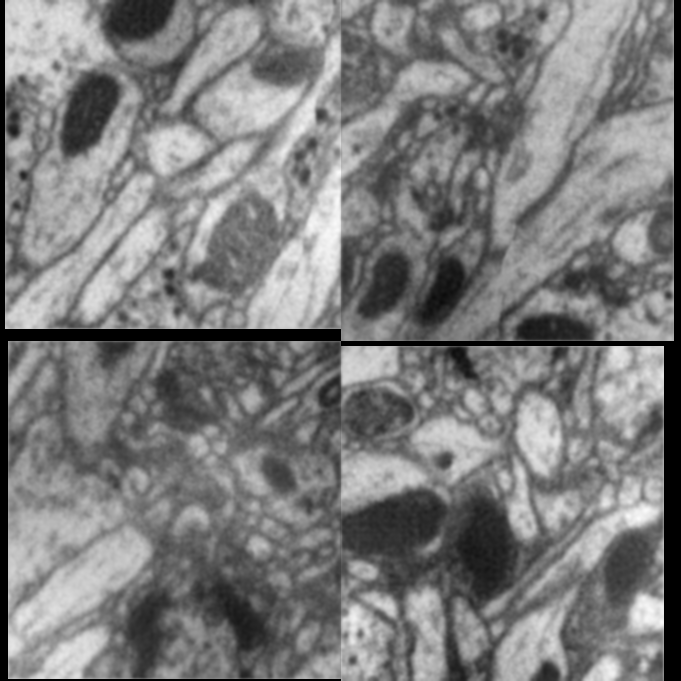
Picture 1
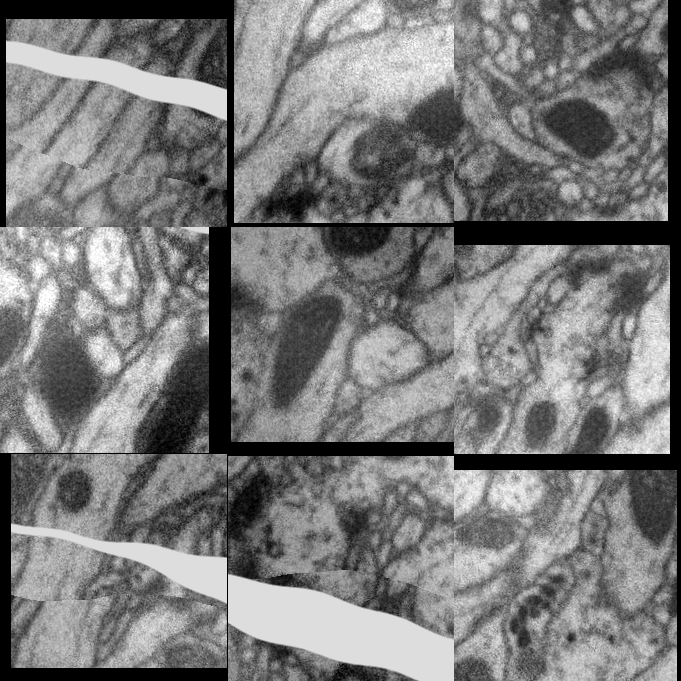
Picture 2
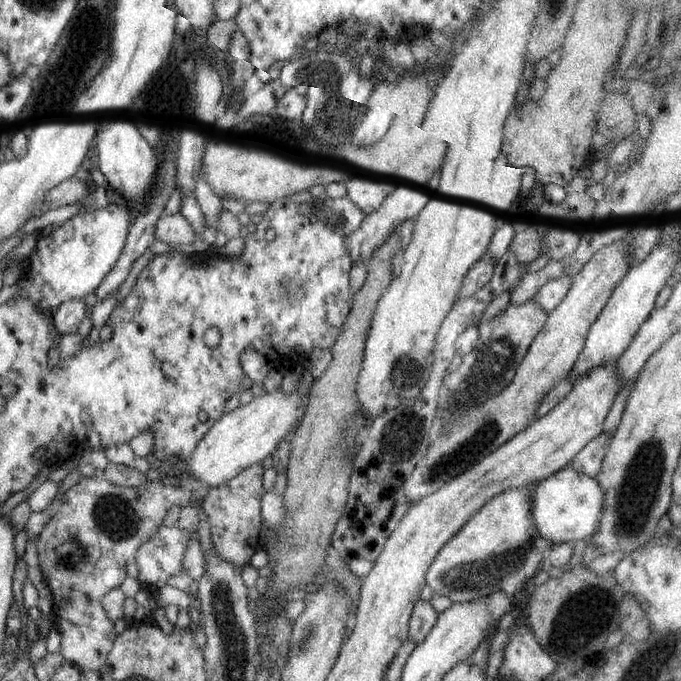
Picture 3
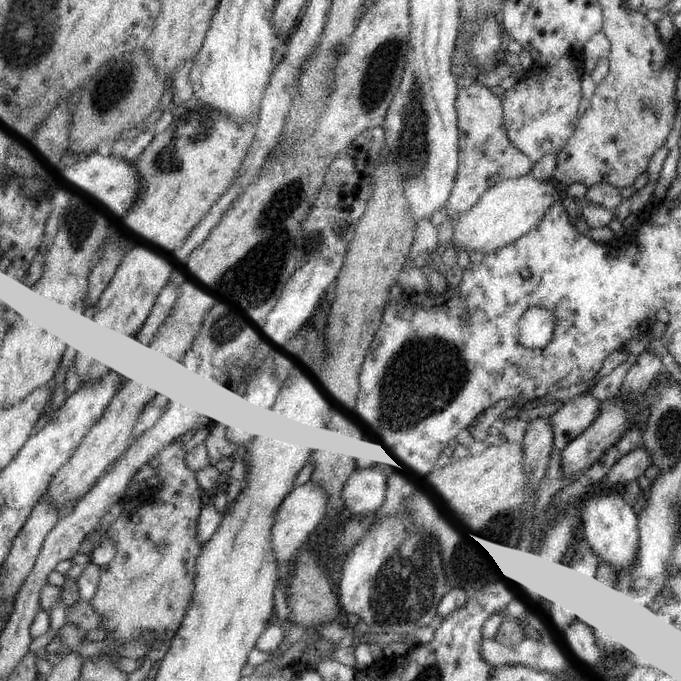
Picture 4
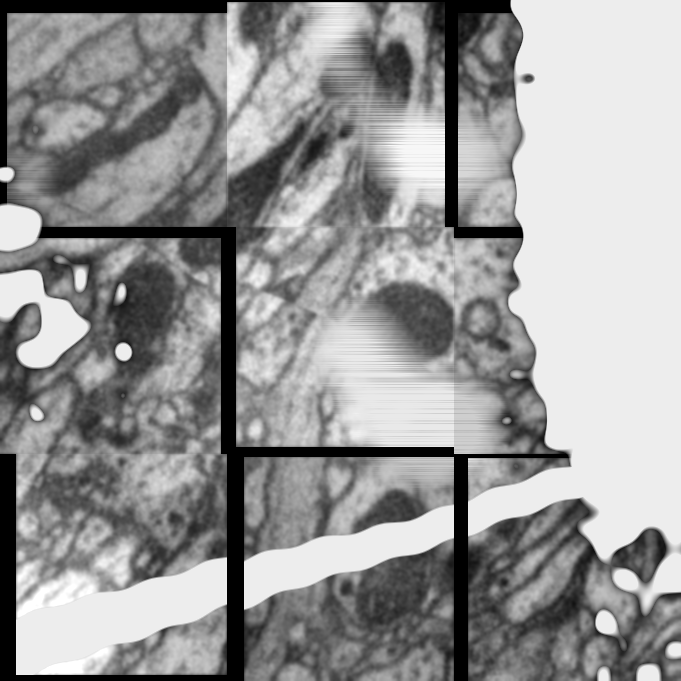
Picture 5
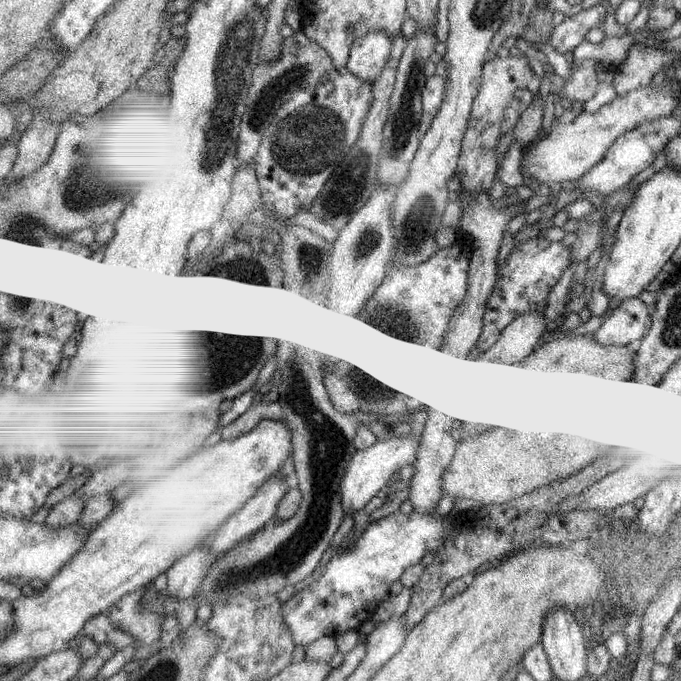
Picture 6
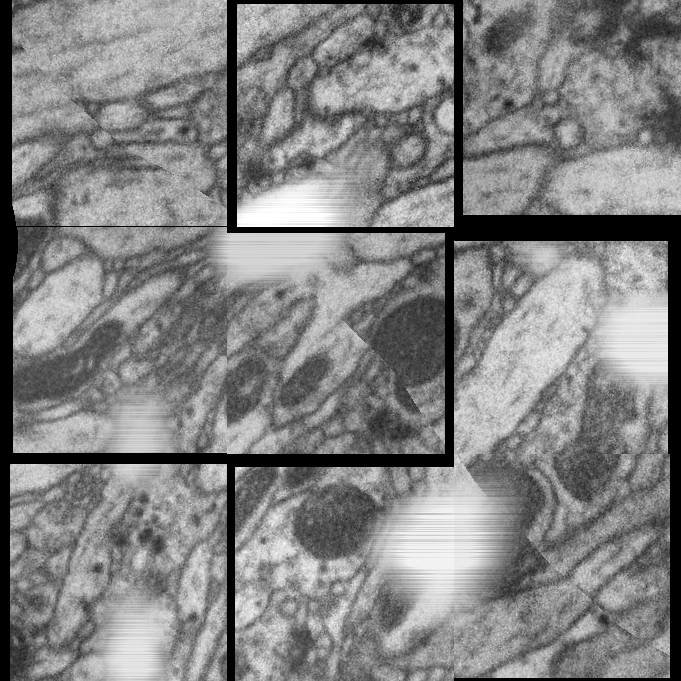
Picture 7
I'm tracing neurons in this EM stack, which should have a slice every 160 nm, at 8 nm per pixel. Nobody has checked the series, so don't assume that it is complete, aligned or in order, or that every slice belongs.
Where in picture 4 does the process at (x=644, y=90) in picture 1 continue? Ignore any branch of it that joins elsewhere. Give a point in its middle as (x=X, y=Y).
(x=365, y=491)

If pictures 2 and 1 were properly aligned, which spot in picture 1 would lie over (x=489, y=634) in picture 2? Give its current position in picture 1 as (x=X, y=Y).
(x=268, y=178)

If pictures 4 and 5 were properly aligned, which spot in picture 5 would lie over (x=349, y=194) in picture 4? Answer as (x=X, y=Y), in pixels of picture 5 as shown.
(x=319, y=162)

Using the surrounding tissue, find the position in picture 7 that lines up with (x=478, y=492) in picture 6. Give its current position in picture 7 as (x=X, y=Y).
(x=214, y=143)

